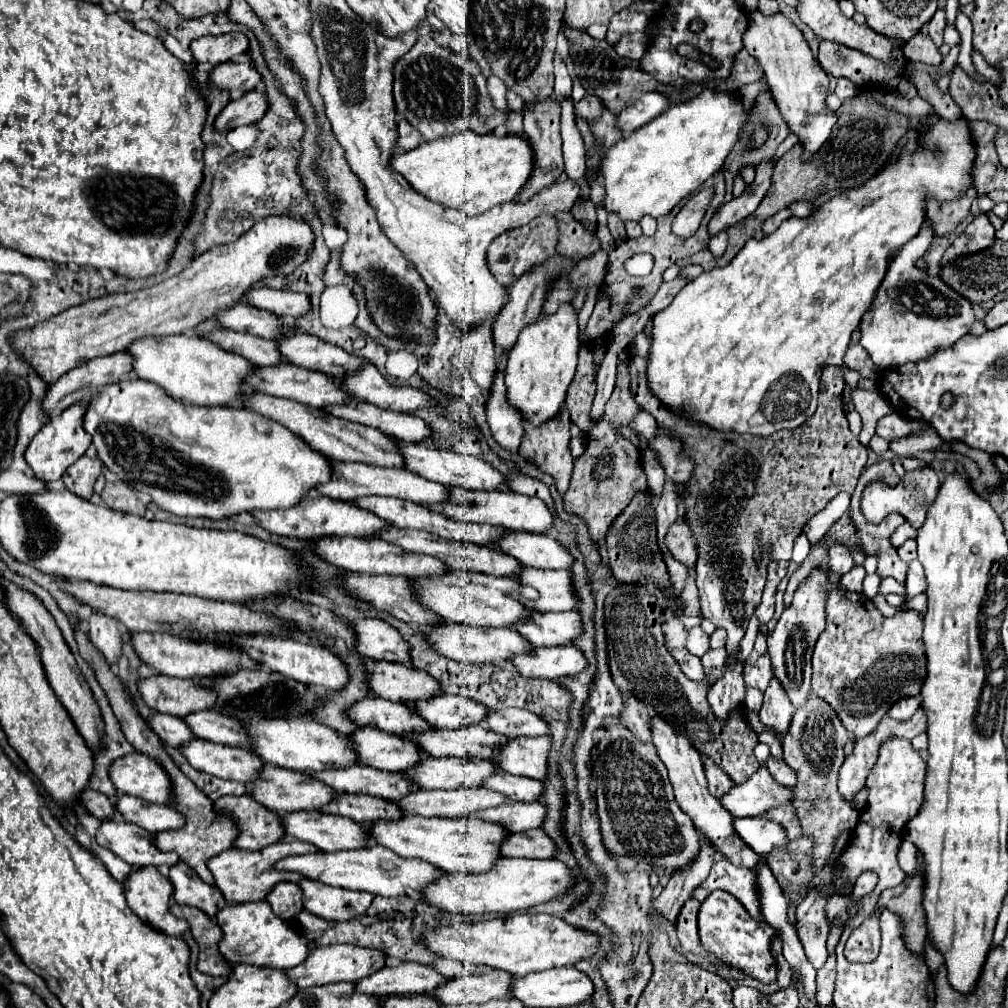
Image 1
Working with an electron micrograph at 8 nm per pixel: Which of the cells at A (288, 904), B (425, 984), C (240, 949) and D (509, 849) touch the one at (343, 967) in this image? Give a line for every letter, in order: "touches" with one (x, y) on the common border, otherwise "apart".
A: apart
B: touches (368, 974)
C: touches (301, 961)
D: apart

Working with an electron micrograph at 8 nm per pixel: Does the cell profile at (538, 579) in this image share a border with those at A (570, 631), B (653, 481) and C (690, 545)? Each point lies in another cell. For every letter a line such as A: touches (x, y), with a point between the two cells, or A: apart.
A: touches (553, 611)
B: apart
C: apart

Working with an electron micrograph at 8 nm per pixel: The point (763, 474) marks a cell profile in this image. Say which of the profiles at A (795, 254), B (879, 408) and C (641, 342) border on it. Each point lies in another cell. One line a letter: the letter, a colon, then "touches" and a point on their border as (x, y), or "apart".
A: touches (717, 429)
B: touches (861, 443)
C: touches (639, 356)

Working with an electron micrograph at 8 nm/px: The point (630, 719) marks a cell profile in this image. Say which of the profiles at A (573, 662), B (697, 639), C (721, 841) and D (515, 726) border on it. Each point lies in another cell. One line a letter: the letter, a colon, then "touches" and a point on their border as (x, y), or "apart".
A: apart
B: apart
C: touches (650, 727)
D: apart

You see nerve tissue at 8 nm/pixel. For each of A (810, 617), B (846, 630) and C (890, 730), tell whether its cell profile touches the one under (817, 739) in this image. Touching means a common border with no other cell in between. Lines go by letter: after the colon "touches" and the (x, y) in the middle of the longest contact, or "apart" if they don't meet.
A: touches (806, 701)
B: touches (832, 709)
C: touches (837, 783)

